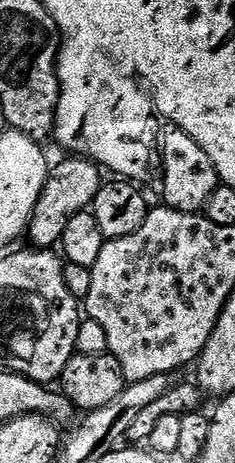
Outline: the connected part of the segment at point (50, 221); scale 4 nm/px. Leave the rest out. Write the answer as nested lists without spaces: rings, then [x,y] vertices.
[[[75,155],[65,158],[65,161],[60,161],[57,165],[55,162],[49,168],[42,195],[38,195],[38,207],[34,207],[32,221],[28,224],[27,240],[32,240],[29,242],[37,249],[51,250],[59,246],[70,219],[74,219],[74,215],[85,212],[91,206],[94,195],[98,195],[102,184],[102,170],[95,161]]]

